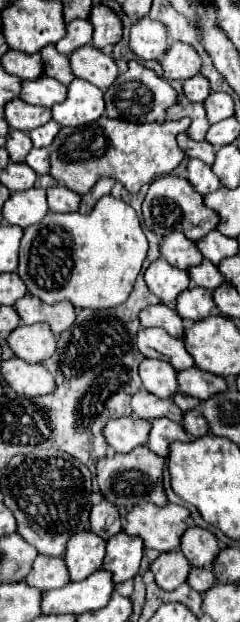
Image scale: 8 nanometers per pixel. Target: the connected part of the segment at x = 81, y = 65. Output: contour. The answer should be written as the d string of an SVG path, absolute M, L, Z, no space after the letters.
M90 44L70 54L70 68L76 78L86 80L100 90L112 86L118 76L118 66L114 64L114 58L96 50Z

